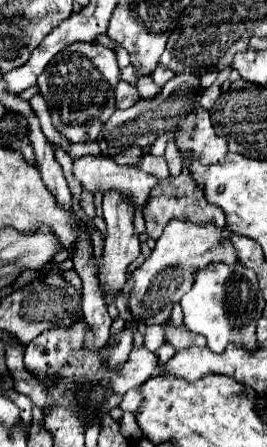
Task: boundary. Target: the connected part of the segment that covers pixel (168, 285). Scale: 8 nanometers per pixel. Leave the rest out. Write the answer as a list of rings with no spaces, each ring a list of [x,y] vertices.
[[[171,221],[163,235],[157,239],[157,247],[151,251],[151,255],[129,275],[129,281],[133,283],[129,293],[129,309],[133,317],[137,321],[143,317],[145,325],[163,325],[169,319],[169,305],[173,309],[185,289],[189,289],[193,269],[213,261],[237,263],[233,247],[225,245],[225,237],[229,237],[227,229],[221,231],[213,225],[189,225],[183,221]]]

